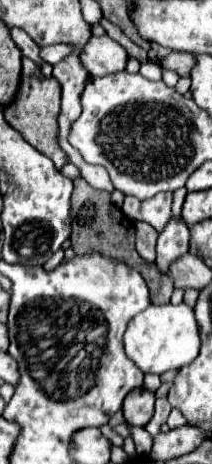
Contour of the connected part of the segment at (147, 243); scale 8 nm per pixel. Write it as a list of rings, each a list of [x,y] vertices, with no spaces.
[[[135,223],[137,229],[137,251],[141,255],[141,259],[145,261],[155,261],[155,243],[157,243],[157,231],[147,225],[147,223]]]

